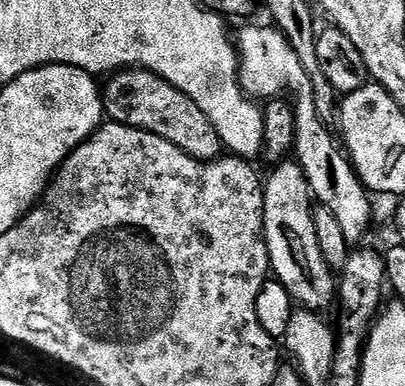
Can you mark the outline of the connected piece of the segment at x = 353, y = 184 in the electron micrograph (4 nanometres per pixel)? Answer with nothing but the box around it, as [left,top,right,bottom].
[234,23,373,246]

